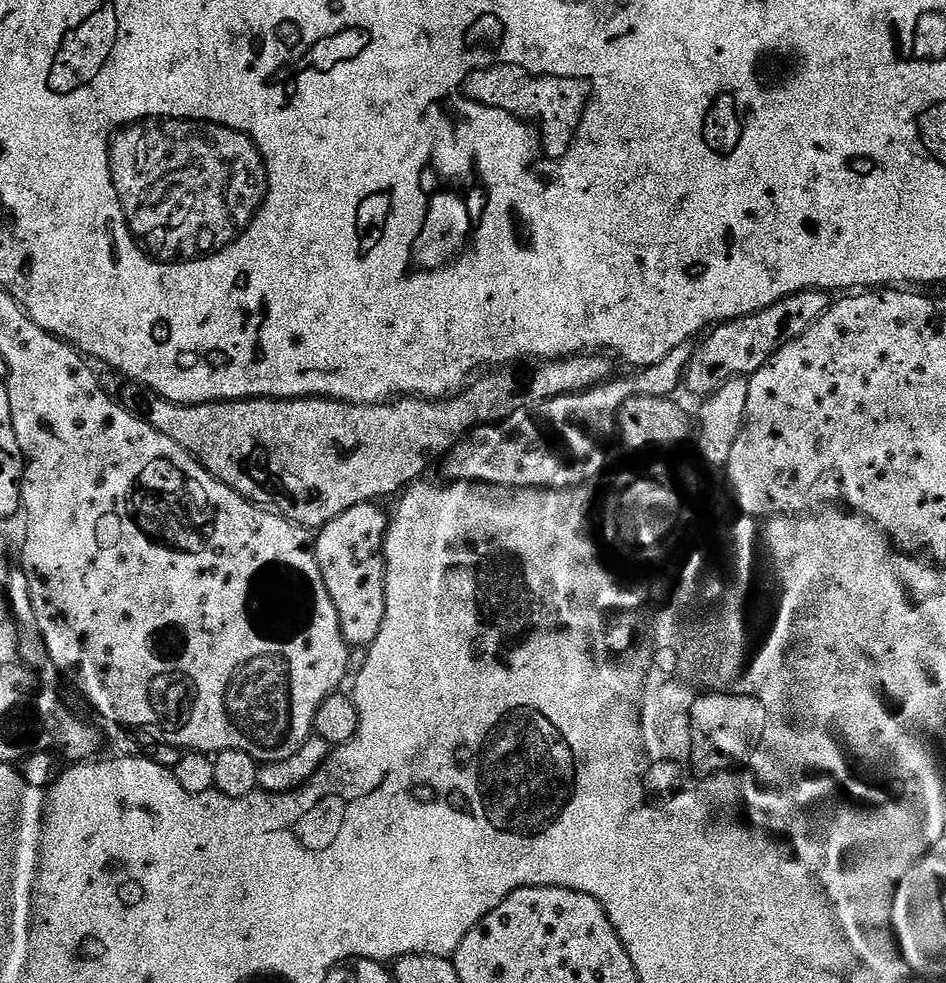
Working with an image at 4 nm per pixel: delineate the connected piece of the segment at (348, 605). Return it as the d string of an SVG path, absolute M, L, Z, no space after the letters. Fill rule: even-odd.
M379 503L359 504L346 514L334 518L319 529L314 540L314 551L318 558L318 566L324 575L326 586L330 590L332 600L340 612L340 620L344 623L344 635L349 645L367 646L378 638L378 630L382 630L382 618L386 614L386 582L384 581L384 539L390 523L389 513L380 509Z

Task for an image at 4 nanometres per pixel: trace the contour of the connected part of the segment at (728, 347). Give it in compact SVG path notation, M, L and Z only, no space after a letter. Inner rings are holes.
M819 290L799 292L785 300L779 300L766 310L715 325L695 345L692 353L690 380L692 376L693 394L700 396L699 398L707 398L714 395L728 380L751 378L758 369L772 361L772 356L778 354L782 346L806 334L806 330L814 326L814 322L818 322L818 318L822 318L829 307L829 293Z

